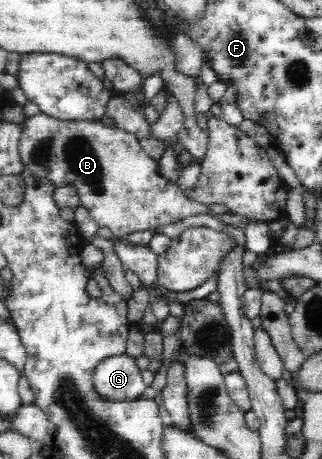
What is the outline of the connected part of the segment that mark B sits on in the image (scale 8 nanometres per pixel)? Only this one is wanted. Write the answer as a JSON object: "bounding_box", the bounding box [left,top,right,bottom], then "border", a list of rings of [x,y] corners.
{"bounding_box":[19,112,208,239],"border":[[[43,112],[25,121],[21,127],[19,153],[24,170],[34,177],[46,178],[57,188],[73,186],[81,205],[89,209],[99,226],[110,229],[115,239],[145,230],[162,233],[157,231],[161,227],[208,211],[207,205],[197,205],[197,201],[189,199],[177,181],[169,181],[161,175],[159,162],[143,151],[138,136],[131,135],[131,132],[105,126],[99,120],[57,121]]]}

